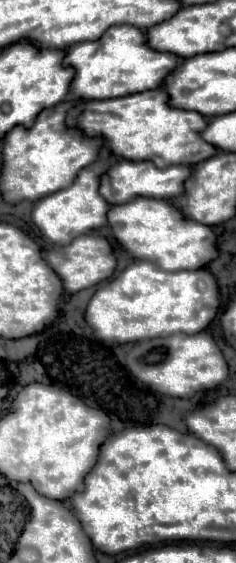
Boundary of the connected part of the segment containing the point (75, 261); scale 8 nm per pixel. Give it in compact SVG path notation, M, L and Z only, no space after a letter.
M94 234L78 236L78 240L72 240L72 244L68 244L68 246L48 250L44 254L44 260L60 276L66 294L74 294L74 292L80 292L84 288L96 286L98 282L110 278L114 268L116 268L116 258L114 258L114 250L112 250L110 242L104 236L94 236Z

